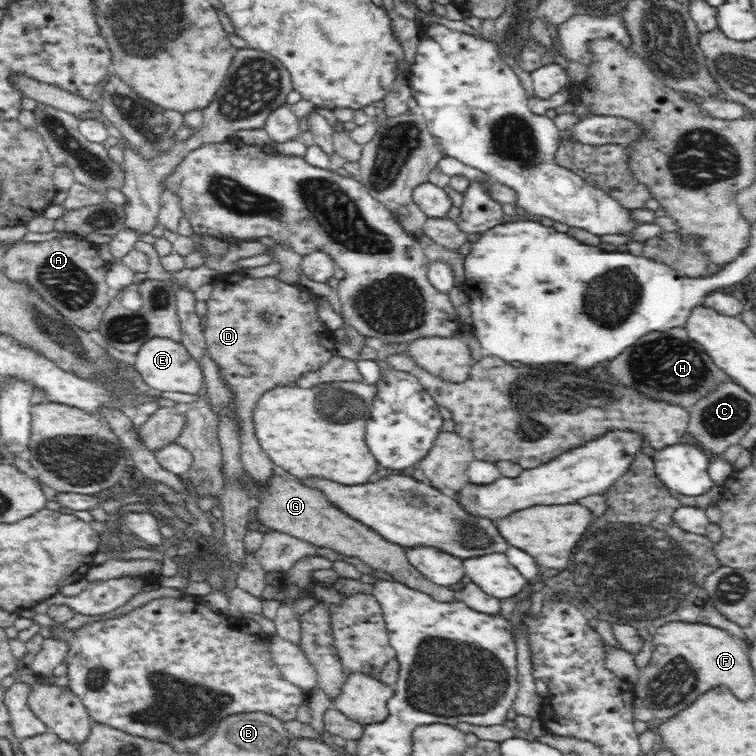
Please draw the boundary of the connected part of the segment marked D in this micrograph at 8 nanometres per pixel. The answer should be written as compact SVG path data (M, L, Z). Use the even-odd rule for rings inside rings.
M239 272L217 275L212 283L210 299L206 300L206 327L203 333L210 356L221 365L228 384L239 393L239 414L243 420L241 461L257 486L268 490L274 478L273 460L262 452L252 427L252 408L264 391L272 387L288 385L300 374L316 372L337 356L336 335L318 316L318 300L299 284L288 284L276 277L251 278Z

